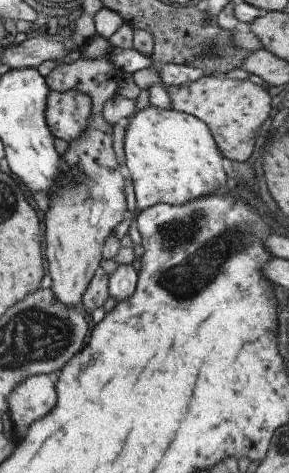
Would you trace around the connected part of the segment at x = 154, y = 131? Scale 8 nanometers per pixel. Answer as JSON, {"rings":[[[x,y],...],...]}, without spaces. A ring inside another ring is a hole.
{"rings":[[[144,107],[135,113],[125,129],[124,157],[126,157],[127,174],[133,181],[135,198],[140,212],[156,204],[185,204],[198,197],[209,196],[226,189],[229,176],[222,167],[223,155],[214,141],[213,133],[201,119],[186,112],[171,108]]]}

